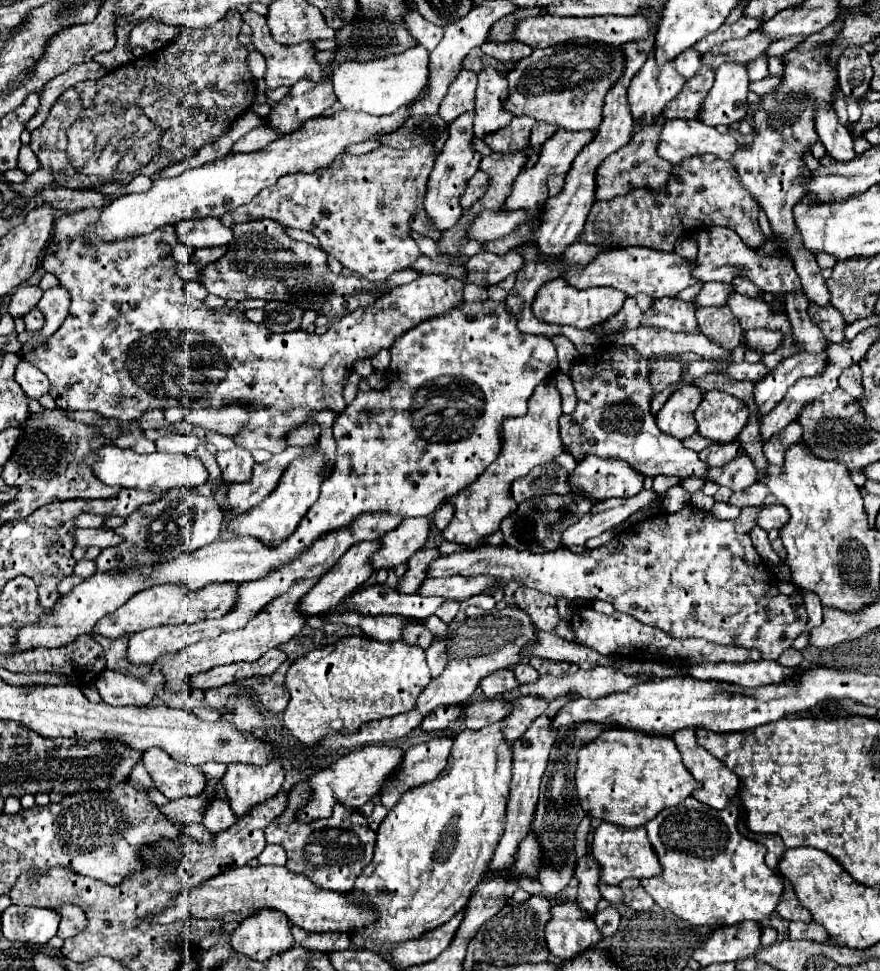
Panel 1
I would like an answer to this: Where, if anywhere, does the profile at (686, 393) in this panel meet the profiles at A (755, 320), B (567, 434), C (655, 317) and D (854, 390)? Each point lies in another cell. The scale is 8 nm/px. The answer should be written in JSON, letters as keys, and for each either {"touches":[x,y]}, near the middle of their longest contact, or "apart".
{"A":"apart","B":{"touches":[663,432]},"C":"apart","D":"apart"}

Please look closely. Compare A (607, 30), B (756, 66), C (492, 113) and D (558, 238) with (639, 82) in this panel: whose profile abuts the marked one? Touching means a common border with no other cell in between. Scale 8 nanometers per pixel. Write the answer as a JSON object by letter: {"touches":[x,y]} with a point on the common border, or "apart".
{"A":"apart","B":"apart","C":"apart","D":{"touches":[628,87]}}

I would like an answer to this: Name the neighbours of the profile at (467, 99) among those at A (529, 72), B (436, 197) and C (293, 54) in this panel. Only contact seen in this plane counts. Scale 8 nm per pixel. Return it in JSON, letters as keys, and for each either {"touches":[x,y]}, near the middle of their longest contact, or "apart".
{"A":"apart","B":{"touches":[460,115]},"C":"apart"}

